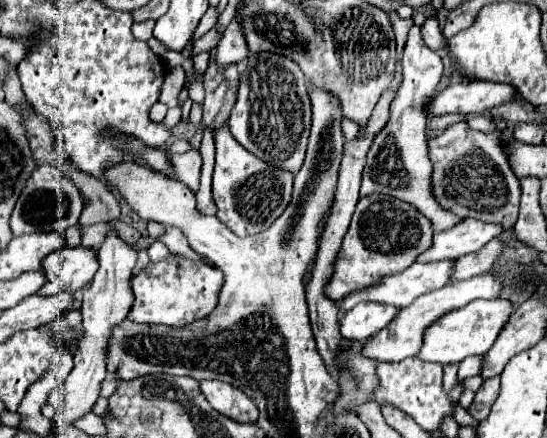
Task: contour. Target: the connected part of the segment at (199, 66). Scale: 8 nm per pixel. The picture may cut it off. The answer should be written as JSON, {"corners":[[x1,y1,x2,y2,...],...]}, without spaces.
{"corners":[[205,51,205,53,199,53,199,55,195,55,193,57,193,71,195,71,195,75,205,75,205,71,207,71,207,65,209,65,209,51]]}

